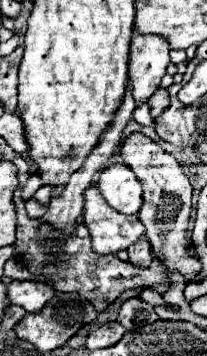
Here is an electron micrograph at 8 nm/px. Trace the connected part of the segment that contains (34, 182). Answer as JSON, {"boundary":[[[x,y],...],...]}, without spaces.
{"boundary":[[[33,173],[33,175],[29,177],[29,181],[27,181],[27,183],[23,185],[23,189],[21,189],[21,197],[23,197],[23,201],[31,199],[39,187],[41,187],[41,177],[39,177],[37,173]]]}

